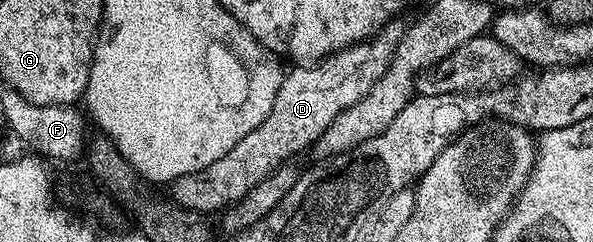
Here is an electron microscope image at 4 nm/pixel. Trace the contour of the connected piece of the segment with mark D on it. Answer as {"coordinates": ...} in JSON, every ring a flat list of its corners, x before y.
{"coordinates":[[387,23,370,38,359,45,350,45,330,57,324,57,313,63,302,63,283,76,280,91,276,91,276,99,272,103,272,111,244,139,234,142,232,151,216,163,208,163,199,173,184,175,173,182,173,200,183,209,189,209,203,215,221,214,230,208,260,179,268,179,272,171,287,164,296,153,313,146,324,131,352,103,364,99,368,91,372,91,375,83,388,71,394,61,394,53,398,50,398,42,402,40,403,26]]}

